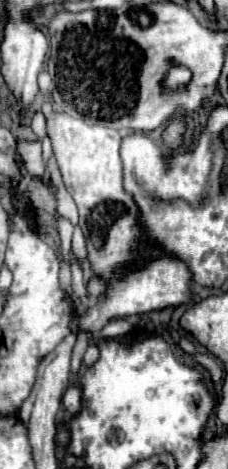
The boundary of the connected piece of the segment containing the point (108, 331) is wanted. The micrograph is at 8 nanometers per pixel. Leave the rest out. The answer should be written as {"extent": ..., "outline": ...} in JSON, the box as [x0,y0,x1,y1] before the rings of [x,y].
{"extent":[99,319,131,339],"outline":[[[111,319],[111,321],[99,331],[99,335],[105,337],[105,339],[109,339],[109,337],[125,335],[129,329],[131,329],[131,325],[129,325],[125,319]]]}

